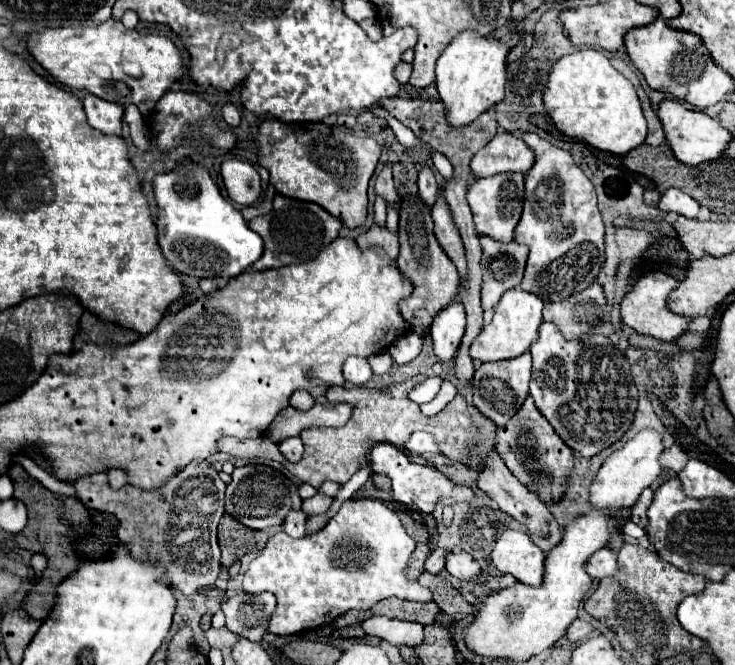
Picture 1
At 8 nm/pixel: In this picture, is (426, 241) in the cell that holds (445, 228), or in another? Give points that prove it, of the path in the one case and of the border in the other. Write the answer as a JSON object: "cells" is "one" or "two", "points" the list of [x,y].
{"cells":"two","points":[[431,207],[436,238],[444,252],[456,265],[462,286]]}

